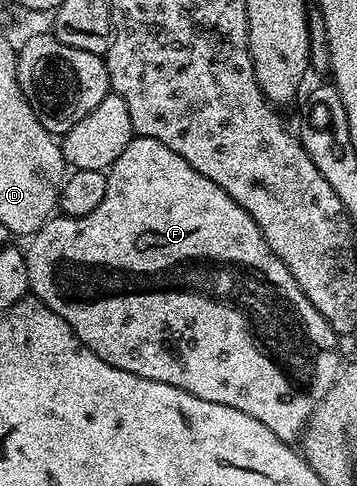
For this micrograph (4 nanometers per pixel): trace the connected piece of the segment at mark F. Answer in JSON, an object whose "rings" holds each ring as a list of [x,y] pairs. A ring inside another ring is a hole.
{"rings":[[[135,136],[120,151],[109,169],[105,170],[106,190],[100,204],[88,211],[88,215],[80,215],[63,219],[55,215],[40,227],[37,233],[29,238],[30,249],[26,253],[26,266],[30,280],[30,293],[37,300],[43,301],[85,345],[89,347],[104,363],[112,363],[112,367],[120,367],[120,371],[128,371],[132,375],[140,375],[144,379],[152,379],[156,383],[168,383],[172,387],[180,387],[180,391],[188,391],[188,395],[196,395],[196,399],[208,399],[208,403],[224,403],[224,407],[236,407],[236,411],[244,411],[244,415],[252,415],[252,419],[260,419],[272,435],[281,441],[294,443],[301,438],[306,421],[327,400],[333,390],[334,382],[340,377],[338,365],[339,334],[332,331],[328,319],[312,307],[308,295],[300,291],[300,283],[292,279],[292,271],[284,267],[280,255],[268,247],[260,227],[216,183],[209,181],[196,167],[184,163],[176,151],[168,151],[164,143],[156,139]]]}

